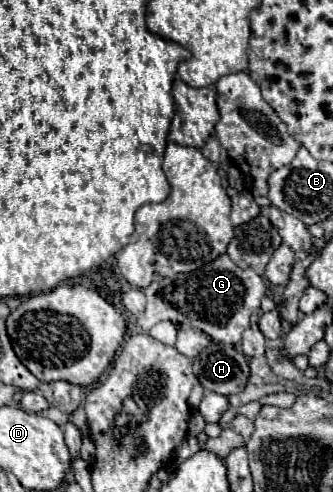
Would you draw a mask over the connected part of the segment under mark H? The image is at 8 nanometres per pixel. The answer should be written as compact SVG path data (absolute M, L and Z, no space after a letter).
M211 343L195 357L193 371L205 391L229 397L245 389L249 379L249 361L233 345Z

